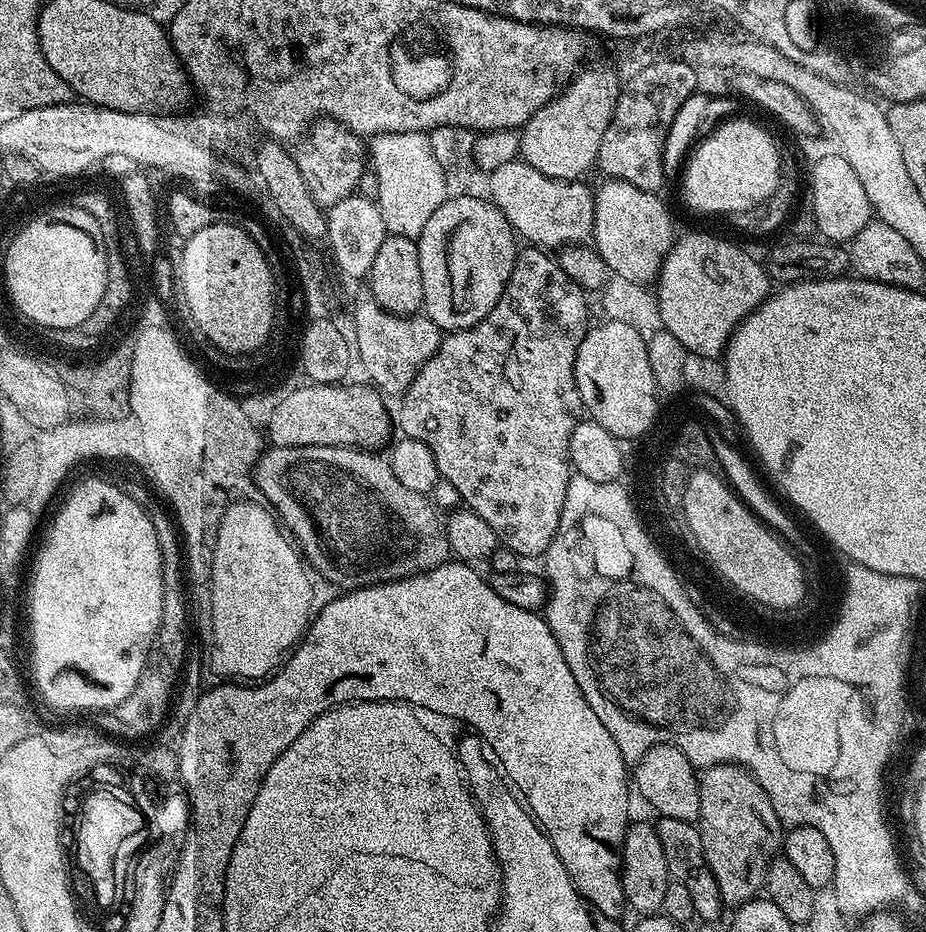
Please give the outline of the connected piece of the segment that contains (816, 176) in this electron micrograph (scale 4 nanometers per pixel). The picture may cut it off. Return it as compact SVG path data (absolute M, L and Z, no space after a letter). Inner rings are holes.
M839 154L820 156L812 164L812 177L808 184L812 187L812 216L816 219L816 228L828 242L850 242L866 225L871 224L874 213L866 190L854 174L854 166L846 162Z

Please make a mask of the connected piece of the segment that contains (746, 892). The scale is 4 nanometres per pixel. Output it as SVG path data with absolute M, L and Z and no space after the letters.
M739 762L711 764L698 776L700 782L700 819L698 827L702 838L702 850L718 882L720 896L725 905L739 906L747 900L757 899L758 893L765 887L769 865L777 859L782 848L782 825L766 790L758 783L752 773Z

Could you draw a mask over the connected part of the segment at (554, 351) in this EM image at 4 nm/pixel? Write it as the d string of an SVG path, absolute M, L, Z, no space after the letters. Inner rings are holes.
M535 246L521 247L516 253L514 270L506 282L506 290L502 290L502 298L498 298L494 310L490 310L490 314L486 314L486 318L478 322L475 328L447 333L441 339L438 350L430 358L430 362L422 366L422 370L418 372L414 382L405 390L399 401L399 404L401 403L400 420L398 416L399 431L410 438L418 438L418 442L426 442L430 450L434 450L434 462L438 462L441 481L445 485L448 483L468 503L465 504L467 511L478 514L478 518L484 519L490 525L490 530L494 530L497 541L503 547L509 548L520 558L524 556L540 558L547 552L560 525L562 506L566 502L566 490L574 475L574 469L568 458L570 434L574 434L574 426L580 423L584 412L584 403L578 394L574 366L578 358L578 346L590 324L588 304L584 301L584 297L586 292L583 288L571 280L570 275L562 270L558 260L549 255L545 249Z

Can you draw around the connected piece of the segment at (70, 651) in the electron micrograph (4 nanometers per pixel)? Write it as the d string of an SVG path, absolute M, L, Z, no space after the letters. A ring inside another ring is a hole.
M81 479L75 488L65 498L64 505L59 505L58 519L47 525L48 537L36 556L36 566L31 569L31 584L26 591L26 613L32 619L32 676L36 679L36 688L40 691L41 698L60 712L96 712L99 708L115 710L124 698L129 698L131 690L139 681L148 654L156 644L156 632L162 621L163 554L159 550L158 536L149 527L146 514L130 497L125 496L120 486L107 489L105 484L86 484Z

